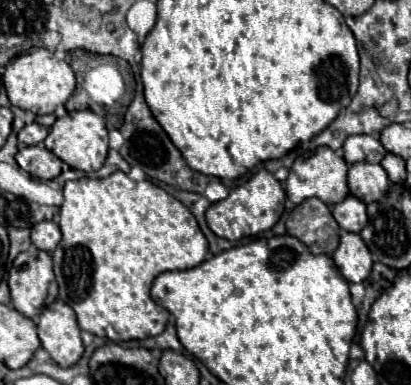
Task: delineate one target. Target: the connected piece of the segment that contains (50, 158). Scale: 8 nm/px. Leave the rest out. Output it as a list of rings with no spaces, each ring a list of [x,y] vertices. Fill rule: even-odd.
[[[44,144],[22,146],[20,152],[16,154],[16,162],[32,178],[40,178],[40,180],[52,180],[62,170],[62,160],[54,156],[50,150],[46,150]]]

